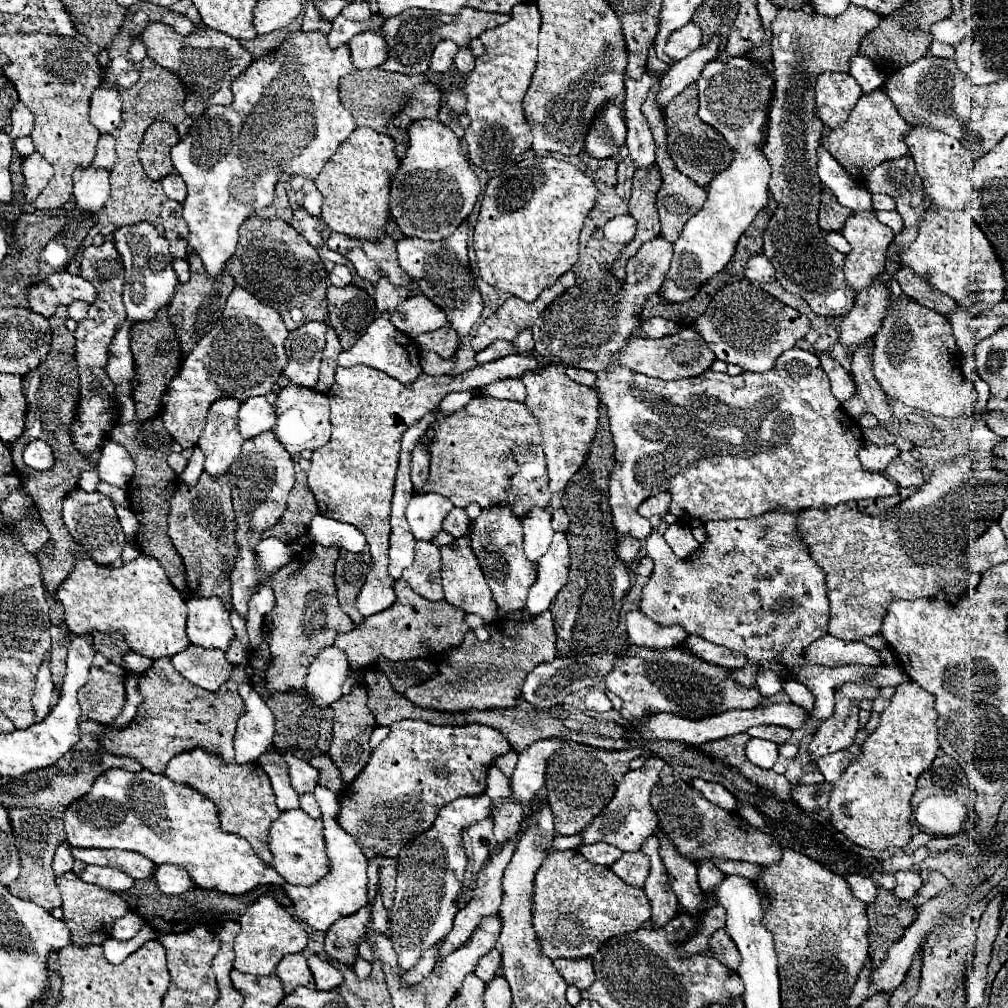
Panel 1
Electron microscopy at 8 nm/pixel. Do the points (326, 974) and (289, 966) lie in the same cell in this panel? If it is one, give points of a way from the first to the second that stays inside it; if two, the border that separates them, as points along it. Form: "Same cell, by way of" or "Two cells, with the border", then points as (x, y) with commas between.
Two cells, with the border (307, 954), (307, 964), (309, 965), (309, 970), (311, 971), (311, 974), (313, 974), (316, 989)

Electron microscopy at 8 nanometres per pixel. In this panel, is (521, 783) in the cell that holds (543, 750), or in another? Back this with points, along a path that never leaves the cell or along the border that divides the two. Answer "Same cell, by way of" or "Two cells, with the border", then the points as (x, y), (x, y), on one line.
Same cell, by way of (529, 766)

